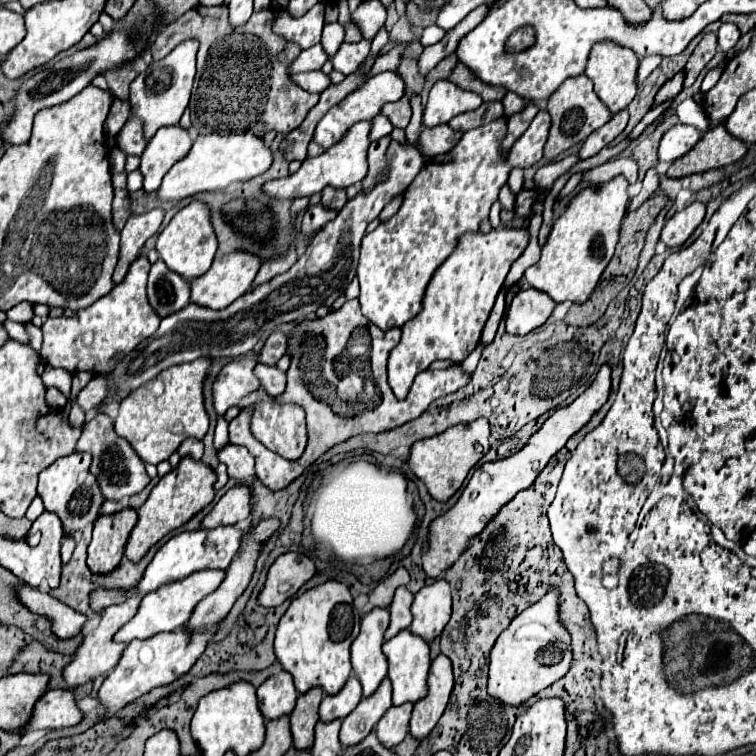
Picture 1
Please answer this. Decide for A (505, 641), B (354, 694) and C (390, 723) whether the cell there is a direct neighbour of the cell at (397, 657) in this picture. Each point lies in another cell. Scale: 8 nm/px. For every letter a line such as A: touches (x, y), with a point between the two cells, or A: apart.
A: apart
B: apart
C: touches (403, 703)

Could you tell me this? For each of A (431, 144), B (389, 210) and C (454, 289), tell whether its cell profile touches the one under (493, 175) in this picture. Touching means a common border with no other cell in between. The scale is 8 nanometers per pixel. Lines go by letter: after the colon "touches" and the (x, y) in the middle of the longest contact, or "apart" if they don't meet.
A: touches (455, 144)
B: touches (396, 211)
C: touches (433, 274)

